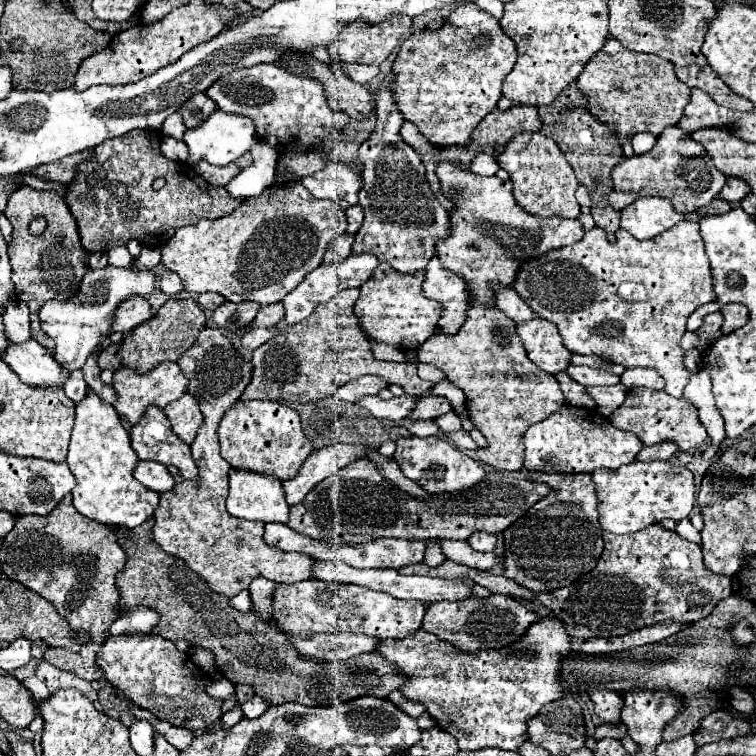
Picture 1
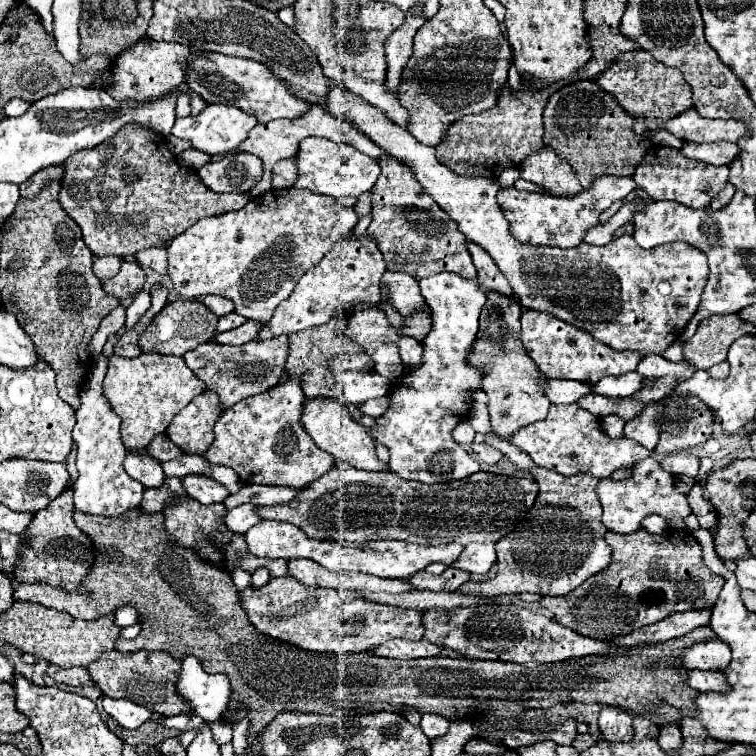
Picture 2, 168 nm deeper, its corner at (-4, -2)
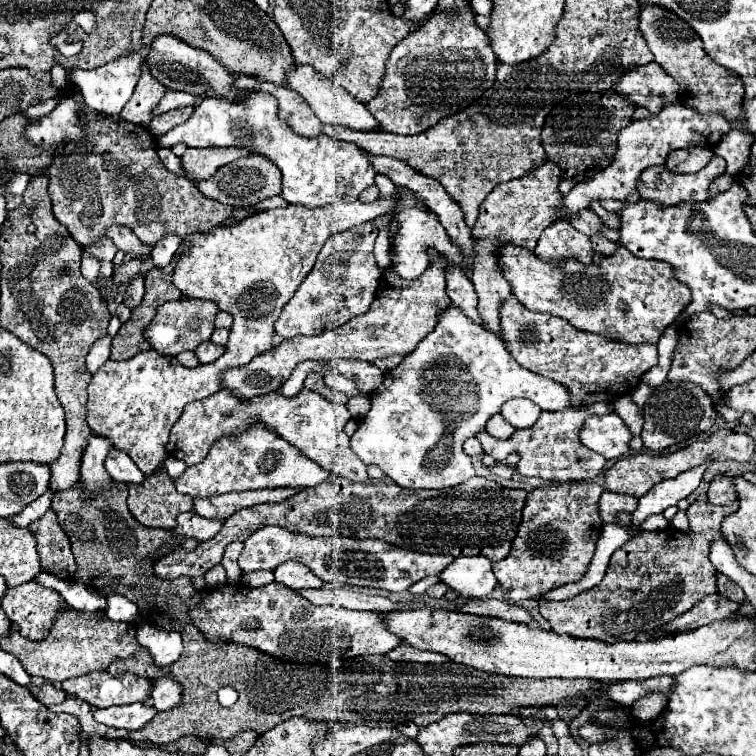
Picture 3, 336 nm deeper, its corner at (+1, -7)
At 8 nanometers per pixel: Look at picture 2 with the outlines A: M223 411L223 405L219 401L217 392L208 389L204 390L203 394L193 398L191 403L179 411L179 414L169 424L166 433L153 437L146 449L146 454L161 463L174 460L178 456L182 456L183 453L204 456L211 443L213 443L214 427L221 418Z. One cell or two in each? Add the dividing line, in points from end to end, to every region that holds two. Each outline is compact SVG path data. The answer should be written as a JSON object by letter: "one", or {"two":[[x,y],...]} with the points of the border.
{"A":{"two":[[166,433],[174,443],[184,452]]}}

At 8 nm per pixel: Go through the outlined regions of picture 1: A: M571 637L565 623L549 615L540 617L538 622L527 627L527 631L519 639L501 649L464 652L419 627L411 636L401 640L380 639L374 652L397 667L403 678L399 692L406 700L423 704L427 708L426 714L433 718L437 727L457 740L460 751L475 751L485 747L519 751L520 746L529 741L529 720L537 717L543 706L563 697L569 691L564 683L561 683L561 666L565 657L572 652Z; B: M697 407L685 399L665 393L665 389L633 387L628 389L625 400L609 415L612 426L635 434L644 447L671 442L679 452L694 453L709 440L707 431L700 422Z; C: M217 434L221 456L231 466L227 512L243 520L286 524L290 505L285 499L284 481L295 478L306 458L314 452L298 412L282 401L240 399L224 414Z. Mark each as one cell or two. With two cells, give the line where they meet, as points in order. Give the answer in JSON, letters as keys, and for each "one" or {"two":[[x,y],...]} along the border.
{"A":"one","B":"one","C":{"two":[[231,468],[238,467],[259,472],[273,472],[283,481]]}}

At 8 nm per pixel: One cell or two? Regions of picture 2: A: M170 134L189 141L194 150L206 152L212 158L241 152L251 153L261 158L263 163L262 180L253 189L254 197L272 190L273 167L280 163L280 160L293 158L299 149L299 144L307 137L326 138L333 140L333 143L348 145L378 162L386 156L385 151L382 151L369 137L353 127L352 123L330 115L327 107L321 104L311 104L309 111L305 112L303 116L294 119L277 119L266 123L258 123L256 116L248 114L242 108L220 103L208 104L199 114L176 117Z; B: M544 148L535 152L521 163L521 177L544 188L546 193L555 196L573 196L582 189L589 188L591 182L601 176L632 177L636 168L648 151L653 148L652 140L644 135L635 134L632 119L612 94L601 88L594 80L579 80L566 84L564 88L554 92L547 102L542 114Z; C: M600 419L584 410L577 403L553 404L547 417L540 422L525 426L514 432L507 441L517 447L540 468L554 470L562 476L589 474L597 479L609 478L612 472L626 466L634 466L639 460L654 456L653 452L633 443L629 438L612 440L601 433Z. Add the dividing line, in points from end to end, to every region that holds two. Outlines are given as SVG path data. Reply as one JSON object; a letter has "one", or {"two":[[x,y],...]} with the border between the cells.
{"A":{"two":[[257,122],[245,137],[232,152]]},"B":{"two":[[544,146],[550,147],[569,165],[582,188]]},"C":"one"}

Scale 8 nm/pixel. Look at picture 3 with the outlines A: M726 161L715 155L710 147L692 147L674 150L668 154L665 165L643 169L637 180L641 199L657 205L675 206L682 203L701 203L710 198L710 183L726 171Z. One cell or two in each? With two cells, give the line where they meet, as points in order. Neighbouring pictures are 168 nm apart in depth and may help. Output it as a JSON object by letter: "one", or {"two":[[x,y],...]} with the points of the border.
{"A":{"two":[[715,156],[704,168],[691,173],[673,172],[664,166]]}}

